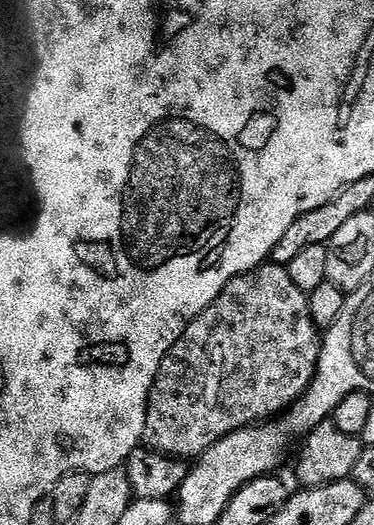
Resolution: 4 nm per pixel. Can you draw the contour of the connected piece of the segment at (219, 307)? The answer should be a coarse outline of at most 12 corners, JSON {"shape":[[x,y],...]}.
{"shape":[[285,265],[164,355],[145,444],[197,459],[286,412],[320,330]]}

